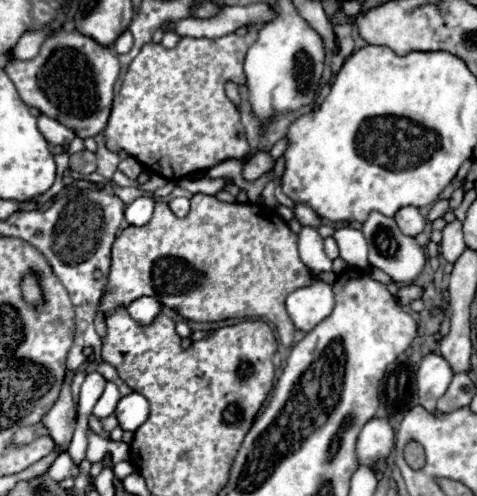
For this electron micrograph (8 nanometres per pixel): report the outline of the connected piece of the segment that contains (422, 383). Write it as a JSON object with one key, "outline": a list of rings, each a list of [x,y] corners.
{"outline":[[[438,354],[422,356],[416,372],[416,386],[418,386],[416,394],[420,398],[420,404],[428,408],[428,412],[434,412],[436,402],[448,390],[452,376],[454,374],[442,356]]]}

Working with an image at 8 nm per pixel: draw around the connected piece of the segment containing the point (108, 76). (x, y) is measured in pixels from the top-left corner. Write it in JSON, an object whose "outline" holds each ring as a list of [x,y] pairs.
{"outline":[[[58,32],[40,48],[40,54],[32,60],[12,60],[6,68],[8,78],[14,82],[22,102],[38,108],[42,114],[60,120],[72,128],[76,136],[90,138],[100,134],[112,112],[114,82],[120,74],[120,64],[110,48],[80,36],[80,32]]]}

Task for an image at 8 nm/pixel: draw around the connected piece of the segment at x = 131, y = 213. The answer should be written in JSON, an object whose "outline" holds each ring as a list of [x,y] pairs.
{"outline":[[[140,196],[136,198],[132,204],[126,206],[126,220],[132,226],[144,226],[146,222],[150,222],[152,212],[154,212],[154,204],[156,200],[150,196]]]}

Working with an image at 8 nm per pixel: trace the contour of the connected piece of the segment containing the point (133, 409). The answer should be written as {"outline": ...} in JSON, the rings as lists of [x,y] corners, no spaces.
{"outline":[[[138,392],[124,396],[116,406],[118,422],[120,422],[122,430],[128,430],[128,432],[134,432],[138,426],[142,426],[148,418],[148,412],[150,412],[148,400]]]}

